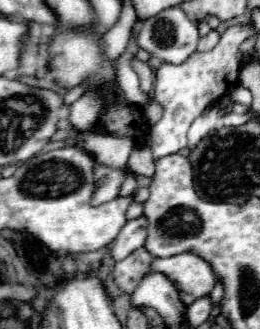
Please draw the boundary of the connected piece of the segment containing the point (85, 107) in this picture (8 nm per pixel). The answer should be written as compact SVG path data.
M89 91L69 107L67 119L73 125L73 129L81 133L81 131L89 131L95 127L95 123L101 117L101 111L103 111L101 95L97 91Z

